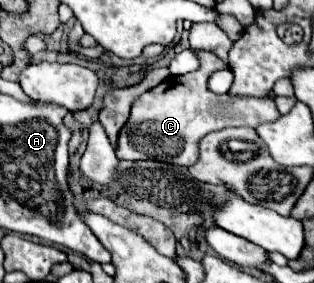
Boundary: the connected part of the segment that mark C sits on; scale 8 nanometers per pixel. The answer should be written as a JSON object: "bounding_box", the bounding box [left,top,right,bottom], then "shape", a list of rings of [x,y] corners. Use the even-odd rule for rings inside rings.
{"bounding_box":[117,52,281,166],"shape":[[[197,52],[201,56],[201,68],[197,72],[185,74],[185,76],[169,76],[165,82],[161,82],[159,86],[155,86],[153,90],[141,94],[133,108],[131,108],[131,116],[125,124],[125,130],[121,130],[119,136],[119,146],[117,146],[117,156],[121,160],[143,160],[143,158],[151,158],[151,160],[161,160],[161,162],[169,162],[169,164],[177,164],[177,166],[191,166],[199,160],[199,142],[209,132],[215,130],[223,130],[229,126],[251,126],[257,128],[259,124],[265,122],[275,122],[281,114],[273,102],[273,98],[237,98],[233,100],[231,96],[223,94],[217,96],[213,92],[209,92],[207,88],[207,78],[209,74],[217,70],[227,68],[225,63],[211,52]]]}

